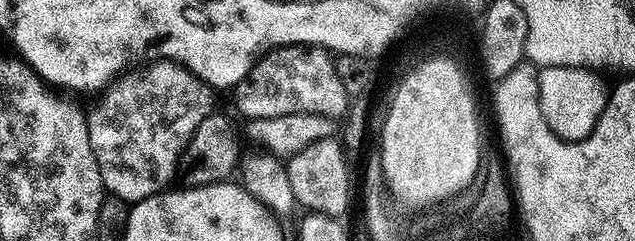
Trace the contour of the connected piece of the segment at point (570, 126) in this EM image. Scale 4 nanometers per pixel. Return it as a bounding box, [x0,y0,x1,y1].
[538,66,607,143]

